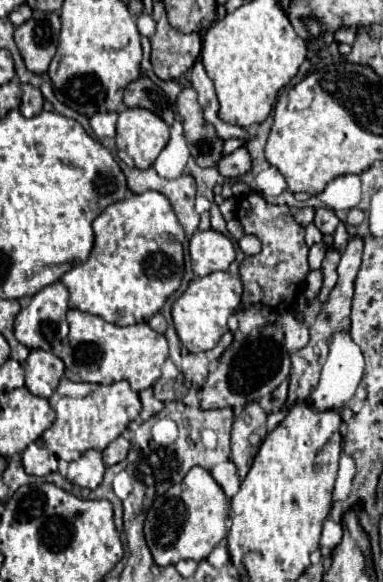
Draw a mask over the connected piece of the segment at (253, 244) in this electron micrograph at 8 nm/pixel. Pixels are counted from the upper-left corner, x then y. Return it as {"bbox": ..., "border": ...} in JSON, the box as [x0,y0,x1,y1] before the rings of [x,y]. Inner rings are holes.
{"bbox":[238,235,260,255],"border":[[[244,235],[238,241],[238,245],[240,245],[240,249],[242,249],[244,255],[258,255],[260,253],[260,241],[254,235]]]}

